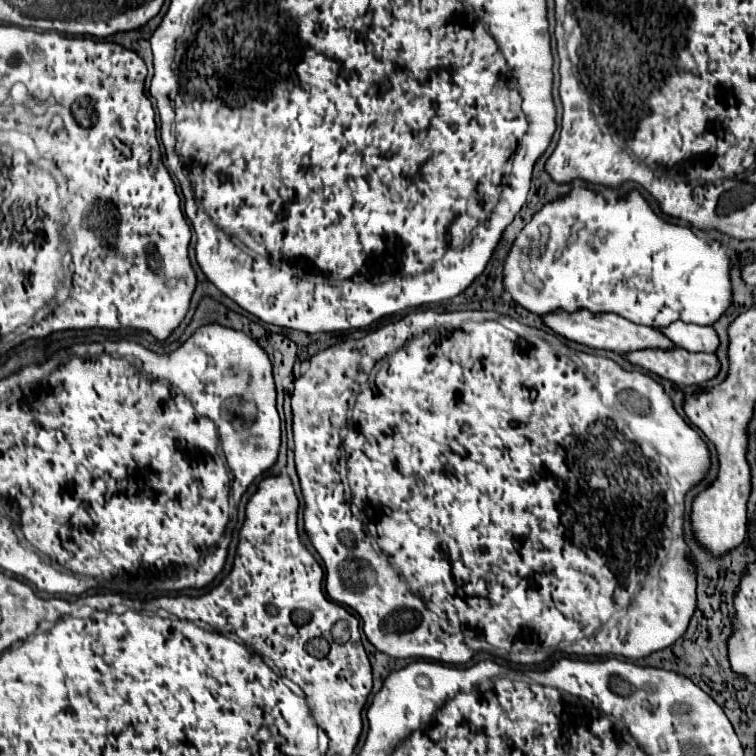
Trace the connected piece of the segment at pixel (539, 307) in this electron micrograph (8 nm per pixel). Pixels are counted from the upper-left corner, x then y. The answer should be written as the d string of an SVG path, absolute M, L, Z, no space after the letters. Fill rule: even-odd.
M573 188L569 194L543 204L519 232L503 264L503 288L519 306L537 316L547 316L557 310L569 314L589 310L591 314L613 312L629 322L651 328L667 328L675 320L713 326L723 312L733 306L729 270L729 252L719 240L705 240L701 232L689 226L669 224L651 208L637 188L623 198L615 192L607 192L605 196L589 188Z

